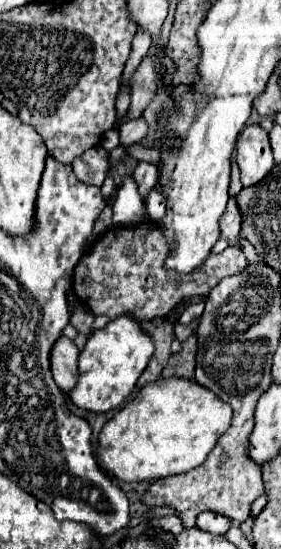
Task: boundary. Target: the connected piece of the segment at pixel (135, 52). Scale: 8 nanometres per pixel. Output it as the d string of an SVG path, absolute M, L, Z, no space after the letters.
M137 29L135 37L133 37L133 43L131 43L131 55L125 63L125 73L123 73L123 81L127 81L127 85L131 83L131 77L135 73L135 69L139 67L141 59L149 53L149 47L151 47L151 35L145 33L143 29Z

